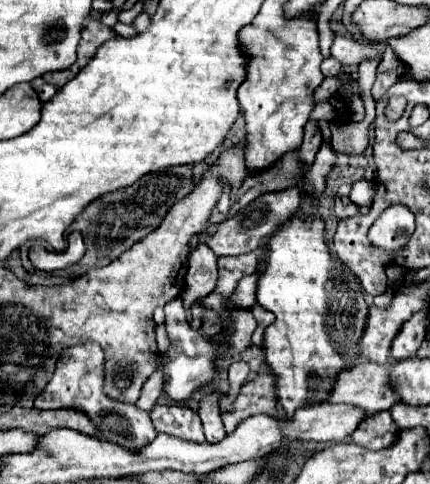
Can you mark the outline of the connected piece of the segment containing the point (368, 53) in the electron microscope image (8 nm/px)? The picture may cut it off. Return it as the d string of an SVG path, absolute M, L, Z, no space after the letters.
M336 35L330 51L342 65L350 65L350 63L358 65L362 61L378 59L386 51L386 47L388 41L372 45L372 43L360 43L352 35Z

